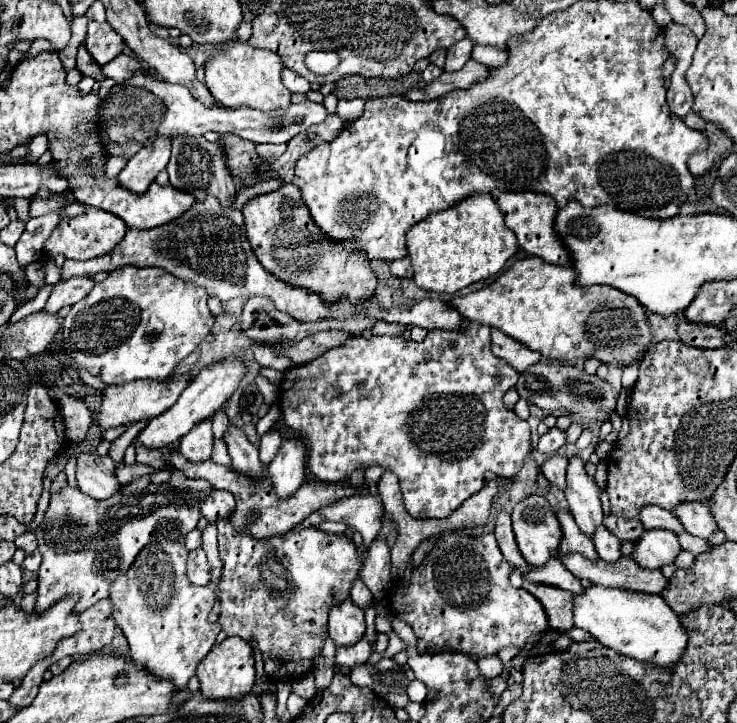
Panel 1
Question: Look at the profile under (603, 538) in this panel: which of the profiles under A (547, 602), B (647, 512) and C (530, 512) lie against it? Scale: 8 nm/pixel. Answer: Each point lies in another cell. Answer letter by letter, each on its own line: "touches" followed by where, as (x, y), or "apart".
A: apart
B: apart
C: apart

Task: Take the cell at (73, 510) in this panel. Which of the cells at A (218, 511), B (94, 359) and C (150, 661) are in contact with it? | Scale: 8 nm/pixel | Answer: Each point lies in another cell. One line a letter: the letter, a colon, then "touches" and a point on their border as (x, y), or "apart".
A: touches (202, 501)
B: apart
C: touches (139, 552)

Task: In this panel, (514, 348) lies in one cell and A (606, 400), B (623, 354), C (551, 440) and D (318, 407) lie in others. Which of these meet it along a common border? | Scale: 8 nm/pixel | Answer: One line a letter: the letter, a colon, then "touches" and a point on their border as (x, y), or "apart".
A: touches (530, 365)
B: touches (518, 341)
C: apart
D: touches (499, 356)

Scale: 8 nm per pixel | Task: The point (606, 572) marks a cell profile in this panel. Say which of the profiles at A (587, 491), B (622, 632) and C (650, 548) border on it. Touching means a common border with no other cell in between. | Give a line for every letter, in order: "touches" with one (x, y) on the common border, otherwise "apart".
A: apart
B: touches (626, 589)
C: touches (643, 567)

